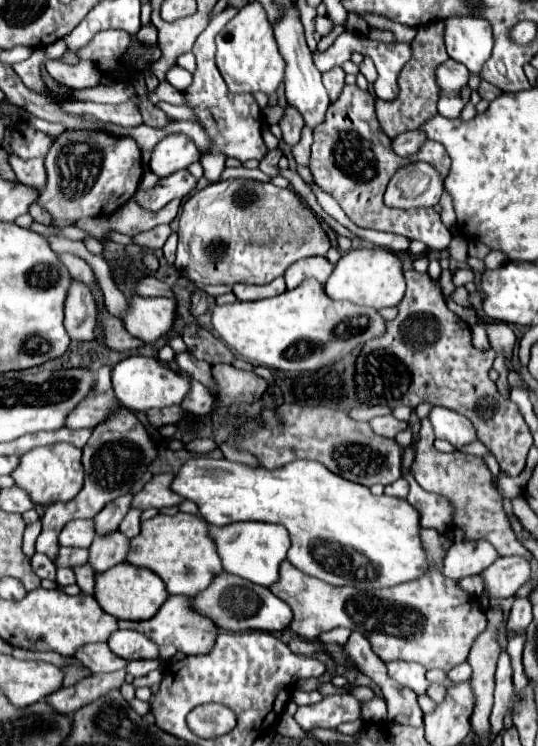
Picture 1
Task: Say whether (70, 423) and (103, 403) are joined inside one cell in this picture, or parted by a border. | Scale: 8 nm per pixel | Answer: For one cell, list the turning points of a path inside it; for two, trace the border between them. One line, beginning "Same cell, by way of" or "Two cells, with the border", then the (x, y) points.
Same cell, by way of (88, 408)

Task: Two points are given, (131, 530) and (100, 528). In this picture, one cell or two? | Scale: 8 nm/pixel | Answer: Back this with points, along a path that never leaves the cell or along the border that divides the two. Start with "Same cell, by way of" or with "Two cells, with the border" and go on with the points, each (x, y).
Two cells, with the border (118, 532), (119, 525), (121, 524), (123, 517), (125, 517), (125, 515), (129, 512), (130, 508)

